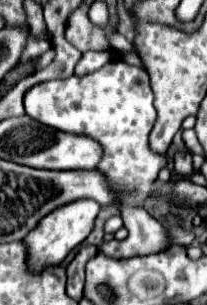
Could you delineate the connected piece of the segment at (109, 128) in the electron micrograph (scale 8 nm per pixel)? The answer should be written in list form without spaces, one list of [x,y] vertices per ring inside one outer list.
[[[116,60],[114,64],[106,64],[106,68],[86,76],[42,82],[26,92],[24,110],[30,118],[50,128],[86,134],[100,142],[104,156],[98,164],[98,170],[102,170],[106,180],[110,180],[114,192],[120,194],[118,202],[122,202],[122,220],[128,228],[128,238],[110,240],[98,250],[106,252],[106,256],[119,259],[158,254],[170,248],[166,228],[142,206],[136,206],[136,202],[150,196],[158,170],[166,164],[166,156],[158,156],[148,148],[148,134],[156,120],[156,108],[146,70]]]

